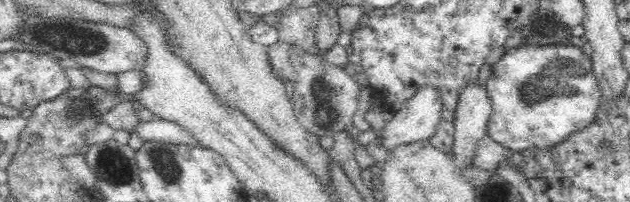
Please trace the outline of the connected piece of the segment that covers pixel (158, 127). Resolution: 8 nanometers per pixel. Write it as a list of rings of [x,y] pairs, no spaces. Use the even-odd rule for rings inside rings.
[[[153,117],[151,120],[139,121],[131,131],[143,142],[163,142],[163,143],[187,143],[187,145],[199,145],[190,136],[187,130],[181,126],[167,120]]]

